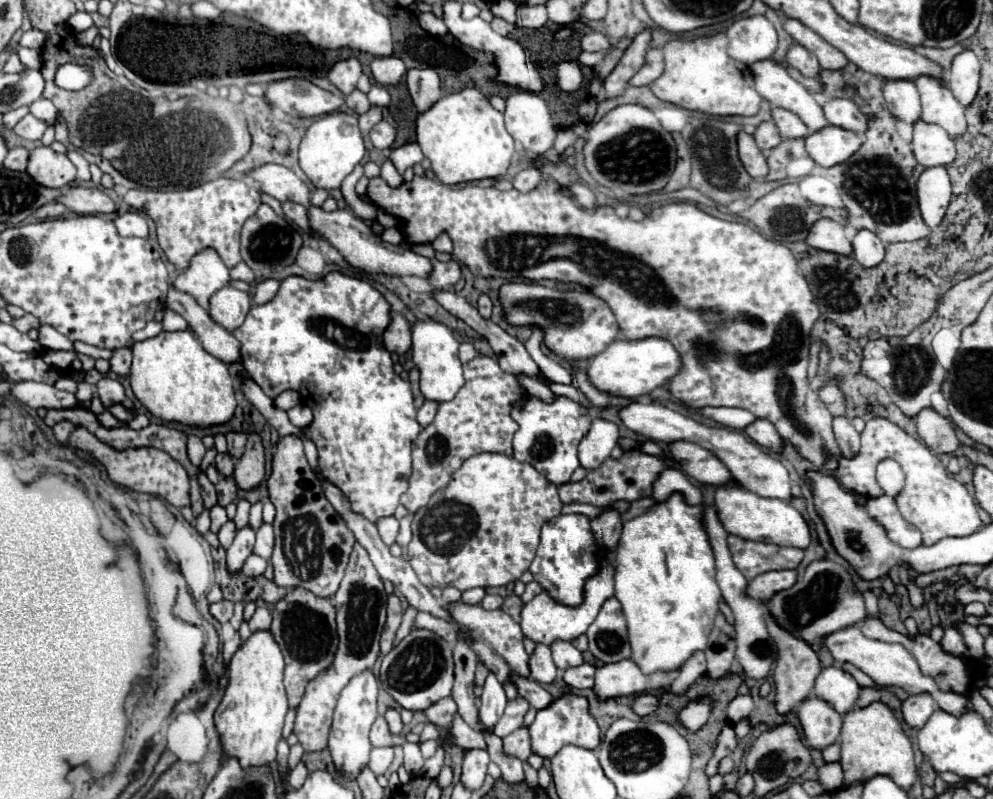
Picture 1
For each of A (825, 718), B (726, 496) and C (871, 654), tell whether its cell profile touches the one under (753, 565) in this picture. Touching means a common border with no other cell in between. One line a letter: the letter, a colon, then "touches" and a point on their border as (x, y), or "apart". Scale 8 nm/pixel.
A: apart
B: touches (765, 541)
C: apart

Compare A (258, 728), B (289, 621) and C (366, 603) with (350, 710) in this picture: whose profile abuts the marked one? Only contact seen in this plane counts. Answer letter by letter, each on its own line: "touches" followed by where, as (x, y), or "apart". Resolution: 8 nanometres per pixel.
A: apart
B: apart
C: touches (336, 703)

